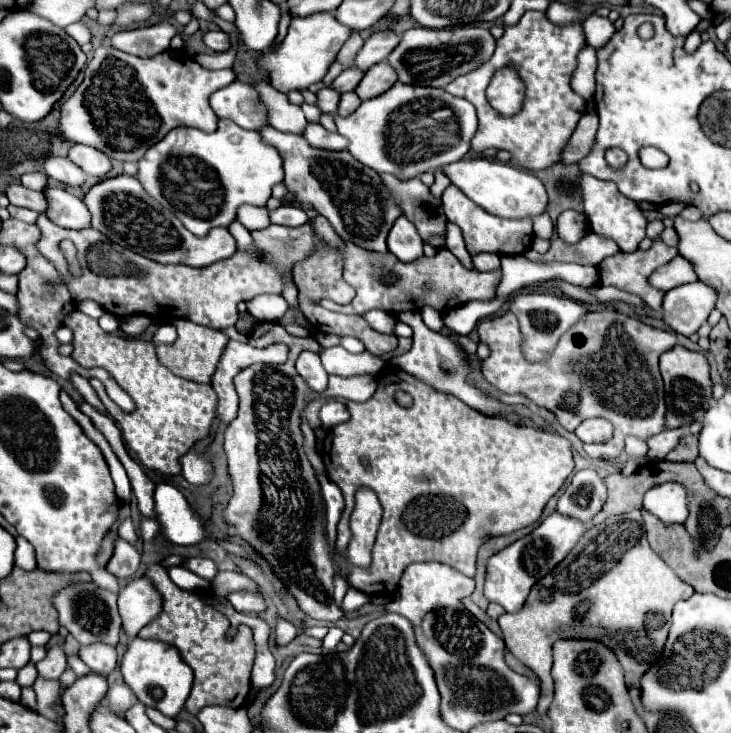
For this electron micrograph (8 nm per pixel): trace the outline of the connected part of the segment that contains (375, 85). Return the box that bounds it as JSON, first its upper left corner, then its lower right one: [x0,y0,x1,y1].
[355,63,397,101]

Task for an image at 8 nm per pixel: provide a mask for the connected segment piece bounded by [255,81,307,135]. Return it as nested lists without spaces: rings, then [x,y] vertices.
[[[265,81],[255,83],[255,87],[261,93],[263,103],[269,107],[269,125],[275,127],[277,131],[285,131],[285,133],[293,133],[293,135],[303,135],[307,119],[305,119],[301,107],[299,105],[291,105],[287,101],[285,93],[279,93],[277,89],[273,89]]]

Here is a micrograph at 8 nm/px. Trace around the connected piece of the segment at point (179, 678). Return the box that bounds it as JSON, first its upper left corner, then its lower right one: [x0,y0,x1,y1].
[121,637,193,717]

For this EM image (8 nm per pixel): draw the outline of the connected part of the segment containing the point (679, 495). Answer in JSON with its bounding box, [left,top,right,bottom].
[643,483,689,525]

